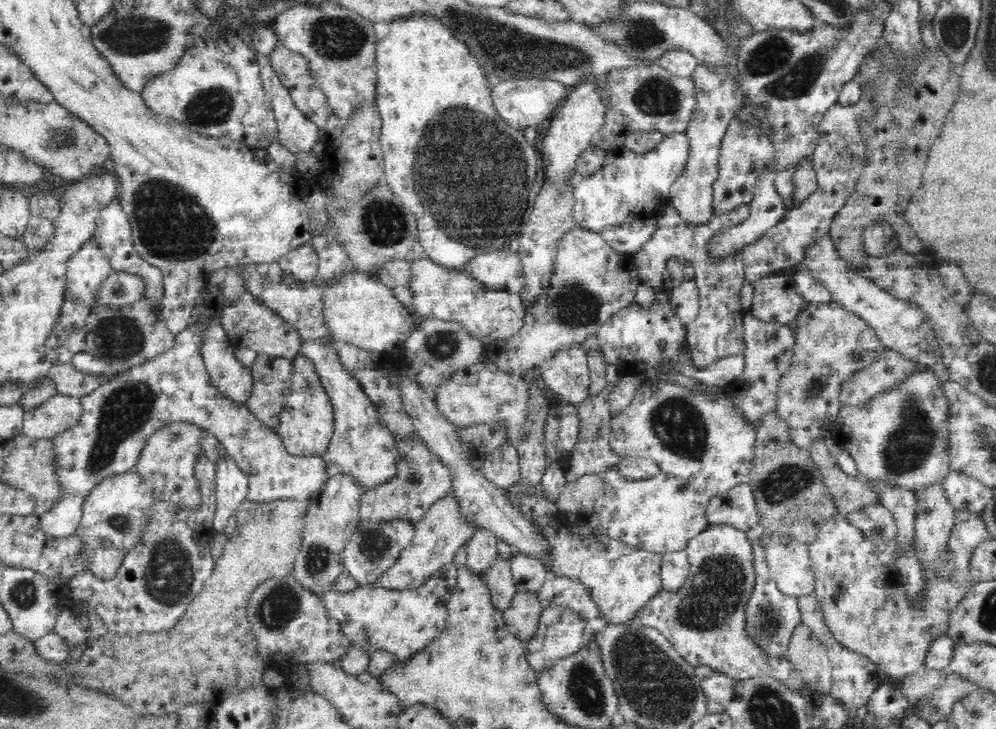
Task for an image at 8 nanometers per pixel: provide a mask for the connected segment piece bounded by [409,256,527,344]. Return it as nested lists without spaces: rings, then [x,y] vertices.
[[[426,256],[412,262],[409,288],[416,314],[424,318],[456,320],[484,344],[514,336],[525,322],[527,306],[522,301],[522,295],[488,290],[463,269],[450,269]]]

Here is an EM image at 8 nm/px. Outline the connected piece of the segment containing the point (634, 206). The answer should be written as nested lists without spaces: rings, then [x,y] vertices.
[[[686,132],[665,135],[652,150],[638,154],[626,145],[613,147],[605,154],[602,166],[589,174],[581,176],[574,188],[574,219],[578,227],[599,233],[609,226],[616,226],[623,222],[632,222],[634,219],[654,219],[656,210],[668,204],[672,184],[683,173],[689,157],[689,138]]]

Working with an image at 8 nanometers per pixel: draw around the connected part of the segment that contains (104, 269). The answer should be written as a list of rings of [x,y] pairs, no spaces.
[[[95,237],[90,238],[68,262],[65,300],[80,301],[92,310],[100,304],[98,295],[112,272],[104,250]]]

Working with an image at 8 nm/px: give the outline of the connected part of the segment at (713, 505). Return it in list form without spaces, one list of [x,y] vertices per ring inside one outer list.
[[[750,482],[738,484],[726,493],[709,499],[706,517],[712,524],[732,524],[738,530],[752,531],[761,525],[762,515],[758,511],[754,487]]]

